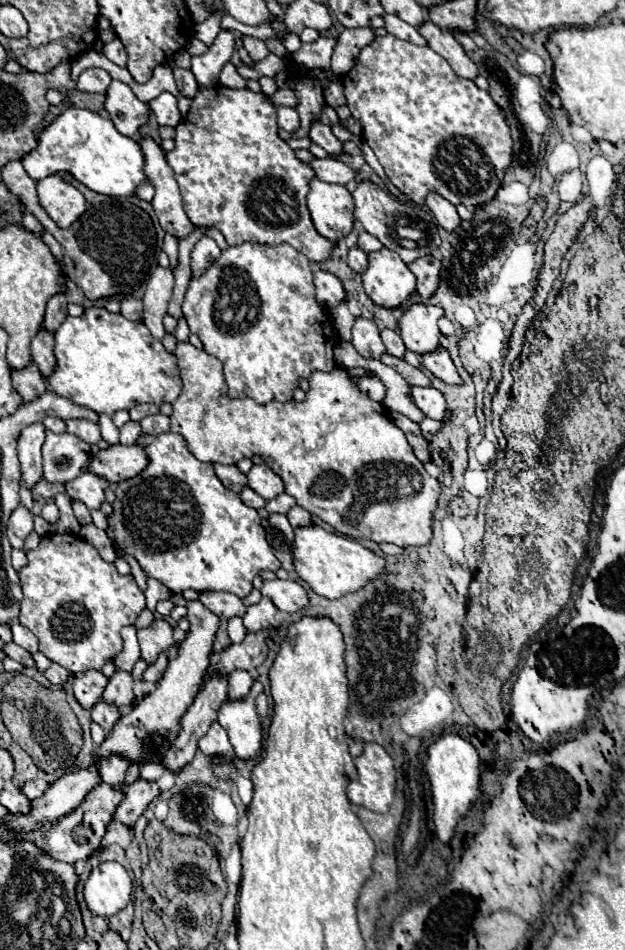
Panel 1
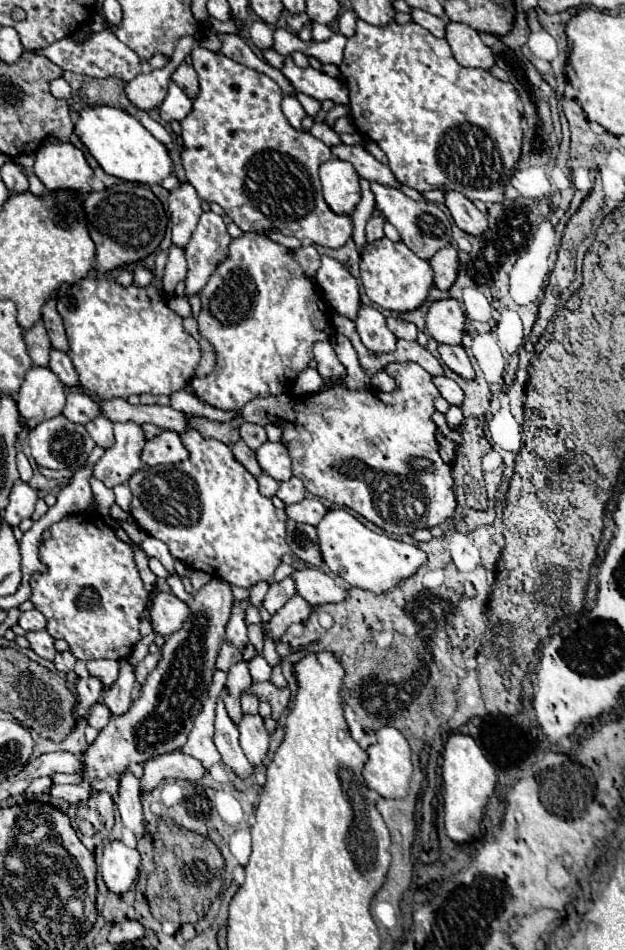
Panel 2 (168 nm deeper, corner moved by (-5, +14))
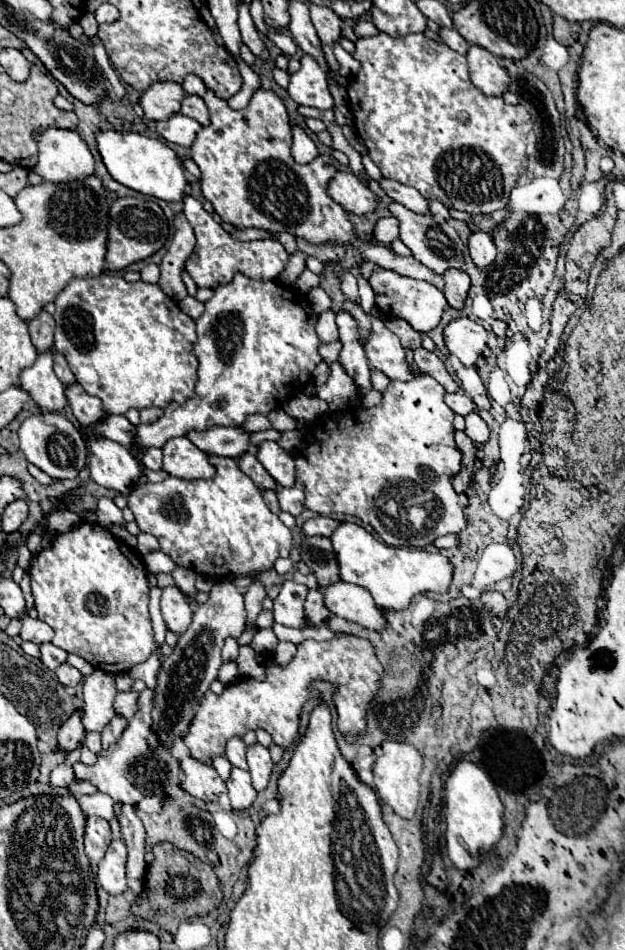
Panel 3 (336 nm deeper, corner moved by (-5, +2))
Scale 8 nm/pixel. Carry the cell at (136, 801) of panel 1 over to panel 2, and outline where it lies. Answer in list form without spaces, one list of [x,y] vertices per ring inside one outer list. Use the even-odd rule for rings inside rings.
[[[177,749],[173,753],[163,753],[163,755],[145,763],[145,771],[141,777],[141,789],[145,793],[149,793],[151,789],[155,789],[165,779],[197,781],[205,773],[207,773],[207,769],[201,765],[199,759]]]

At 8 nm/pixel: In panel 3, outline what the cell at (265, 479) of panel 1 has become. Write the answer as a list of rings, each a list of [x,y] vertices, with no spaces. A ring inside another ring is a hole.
[[[263,441],[257,459],[267,469],[267,473],[277,481],[281,487],[293,487],[295,483],[295,463],[293,457],[283,451],[275,441]]]

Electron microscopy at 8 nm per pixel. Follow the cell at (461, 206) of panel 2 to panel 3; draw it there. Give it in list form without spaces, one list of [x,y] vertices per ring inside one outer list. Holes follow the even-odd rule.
[[[477,229],[469,235],[467,247],[469,247],[471,259],[475,261],[477,267],[489,267],[495,261],[495,245],[493,245],[491,235]]]

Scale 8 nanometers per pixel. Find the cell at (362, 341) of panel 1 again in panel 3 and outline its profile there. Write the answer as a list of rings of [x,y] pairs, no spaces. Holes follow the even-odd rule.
[[[389,329],[375,331],[365,341],[365,355],[373,369],[383,371],[389,379],[413,379],[405,363],[405,349],[399,343],[399,337]]]

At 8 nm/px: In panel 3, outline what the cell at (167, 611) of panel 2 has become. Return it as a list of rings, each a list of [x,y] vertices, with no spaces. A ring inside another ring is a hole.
[[[173,585],[165,587],[161,595],[161,613],[169,631],[181,635],[191,625],[191,605],[185,601],[183,593]]]

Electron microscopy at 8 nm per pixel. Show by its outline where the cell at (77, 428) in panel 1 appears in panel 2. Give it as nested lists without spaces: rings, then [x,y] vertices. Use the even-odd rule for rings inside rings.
[[[99,415],[93,421],[89,421],[85,427],[87,427],[89,435],[93,437],[93,441],[97,443],[97,447],[109,449],[113,445],[113,423],[107,417]]]

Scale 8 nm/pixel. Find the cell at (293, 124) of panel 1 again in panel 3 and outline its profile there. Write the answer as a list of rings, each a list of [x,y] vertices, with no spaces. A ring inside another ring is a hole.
[[[295,123],[293,125],[293,147],[291,147],[291,155],[297,163],[309,163],[313,161],[313,157],[319,155],[317,145],[311,141],[311,137],[305,133],[305,129]]]

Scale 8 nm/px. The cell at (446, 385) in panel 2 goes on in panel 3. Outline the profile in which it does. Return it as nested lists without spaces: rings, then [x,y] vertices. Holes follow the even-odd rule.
[[[447,393],[445,403],[457,413],[457,415],[467,415],[473,411],[473,401],[465,393]]]

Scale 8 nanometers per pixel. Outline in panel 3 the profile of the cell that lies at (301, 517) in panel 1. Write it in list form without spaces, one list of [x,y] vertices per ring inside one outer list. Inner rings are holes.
[[[317,515],[317,517],[311,517],[303,523],[301,531],[303,535],[323,535],[323,537],[329,537],[335,529],[337,529],[339,521],[331,519],[331,517],[325,517],[325,515]]]

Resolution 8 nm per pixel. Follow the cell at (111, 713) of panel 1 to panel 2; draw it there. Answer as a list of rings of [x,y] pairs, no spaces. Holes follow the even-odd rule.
[[[95,703],[93,709],[91,709],[91,715],[87,717],[87,723],[89,723],[93,729],[101,731],[101,729],[107,725],[107,721],[109,721],[109,709],[107,709],[103,703]]]

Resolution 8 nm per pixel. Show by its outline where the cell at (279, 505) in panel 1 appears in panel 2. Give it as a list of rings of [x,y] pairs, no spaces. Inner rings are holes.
[[[291,477],[289,481],[283,481],[283,483],[281,483],[281,487],[279,487],[279,491],[277,491],[277,497],[279,497],[281,501],[285,501],[287,505],[291,505],[291,503],[297,503],[297,501],[305,499],[307,493],[305,493],[303,483],[301,483],[297,477]]]

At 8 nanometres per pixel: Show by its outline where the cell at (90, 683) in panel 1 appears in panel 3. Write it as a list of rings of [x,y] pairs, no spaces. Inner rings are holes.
[[[75,709],[73,715],[61,725],[59,733],[59,749],[61,751],[73,751],[83,739],[85,739],[85,727],[83,727],[83,711]]]

